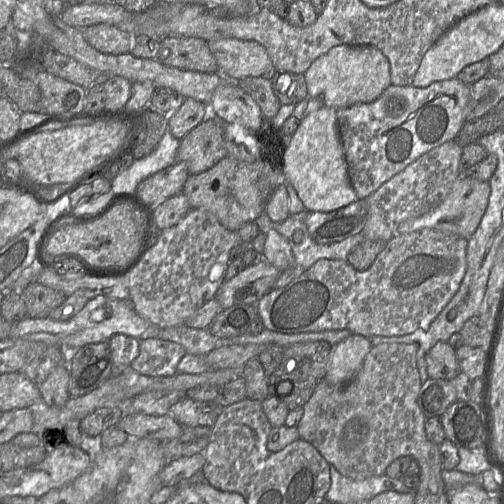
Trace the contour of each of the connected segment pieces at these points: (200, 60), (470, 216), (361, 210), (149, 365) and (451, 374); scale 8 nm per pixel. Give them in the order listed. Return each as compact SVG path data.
M168 36L161 39L157 60L182 70L202 73L219 72L208 42L194 37Z
M463 168L463 175L453 183L449 194L443 202L431 212L414 220L403 222L398 227L397 234L406 234L422 229L431 229L446 235L454 235L469 240L479 226L486 211L489 195L489 181L479 181L466 175Z
M366 199L331 212L309 212L305 226L318 244L329 245L359 234L366 223L368 205Z
M149 339L140 342L139 354L129 370L137 374L166 378L174 375L185 355L183 349L174 343Z
M448 342L436 343L425 355L428 377L452 380L460 372L456 350Z

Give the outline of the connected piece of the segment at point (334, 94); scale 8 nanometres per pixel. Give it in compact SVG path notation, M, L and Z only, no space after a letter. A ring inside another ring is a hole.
M338 45L317 58L304 74L308 96L321 99L323 105L334 109L347 108L357 104L371 103L378 99L392 83L388 58L373 46Z

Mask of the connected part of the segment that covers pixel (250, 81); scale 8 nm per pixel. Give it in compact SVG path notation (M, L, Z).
M247 77L240 80L238 86L254 99L266 120L272 120L277 115L282 104L275 95L269 78Z

